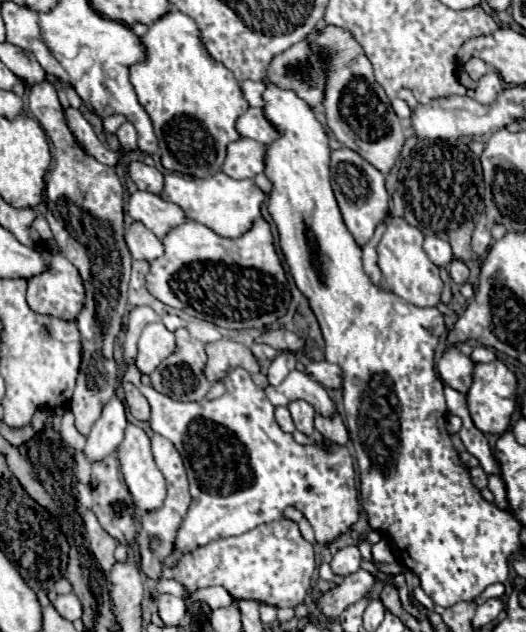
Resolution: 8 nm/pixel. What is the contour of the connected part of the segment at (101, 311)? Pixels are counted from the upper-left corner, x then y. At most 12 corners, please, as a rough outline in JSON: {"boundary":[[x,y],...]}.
{"boundary":[[28,104],[54,144],[46,220],[88,296],[70,398],[88,436],[112,398],[132,264],[124,186],[66,126]]}

